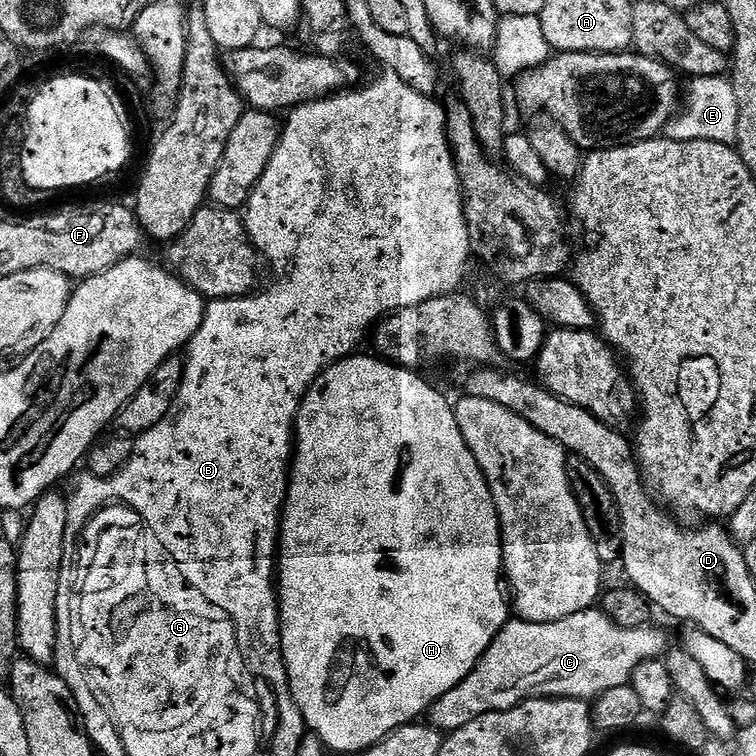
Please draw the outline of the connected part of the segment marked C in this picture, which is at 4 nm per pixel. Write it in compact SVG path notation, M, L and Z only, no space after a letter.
M596 606L545 624L509 619L475 670L432 705L431 727L444 734L457 732L487 712L519 708L531 701L531 696L588 698L584 696L595 697L615 687L631 685L633 674L643 664L659 661L670 648L658 629L648 627L623 628Z

